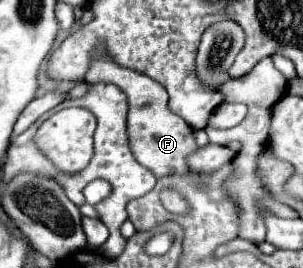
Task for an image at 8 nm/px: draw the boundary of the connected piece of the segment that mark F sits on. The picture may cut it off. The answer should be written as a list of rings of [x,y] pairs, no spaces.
[[[98,48],[96,58],[92,62],[90,72],[86,74],[86,82],[108,82],[118,86],[128,96],[127,133],[132,152],[142,166],[154,172],[156,178],[162,178],[166,174],[182,174],[188,170],[186,156],[196,152],[198,144],[194,140],[194,130],[168,108],[168,96],[166,88],[152,80],[146,74],[122,68],[114,62],[108,62],[106,50]]]

